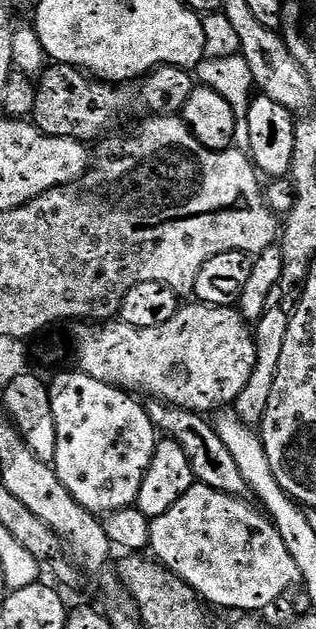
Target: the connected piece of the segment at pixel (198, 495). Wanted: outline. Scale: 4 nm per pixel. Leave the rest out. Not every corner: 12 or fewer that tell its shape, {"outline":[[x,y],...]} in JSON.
{"outline":[[194,485],[152,558],[206,604],[261,613],[298,578],[264,514]]}

